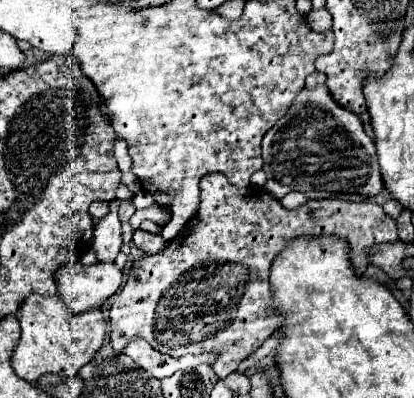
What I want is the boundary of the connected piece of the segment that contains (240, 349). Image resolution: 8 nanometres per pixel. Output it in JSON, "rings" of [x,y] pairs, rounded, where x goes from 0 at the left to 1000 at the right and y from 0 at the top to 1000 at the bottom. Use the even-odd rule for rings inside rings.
{"rings":[[[531,432],[498,437],[488,452],[488,508],[473,543],[435,578],[435,588],[406,613],[391,638],[348,643],[319,658],[319,678],[304,719],[285,739],[280,759],[266,774],[266,859],[275,889],[300,889],[304,864],[319,849],[353,849],[353,859],[406,894],[435,899],[444,889],[483,889],[502,879],[531,879],[531,899],[517,910],[517,935],[527,950],[546,950],[570,935],[575,915],[614,884],[633,859],[681,819],[681,789],[662,779],[657,764],[657,719],[652,719],[652,673],[667,643],[715,598],[758,598],[758,593],[812,593],[845,613],[845,658],[860,693],[884,683],[884,623],[923,608],[961,603],[959,565],[942,543],[928,538],[923,518],[903,508],[831,508],[831,503],[744,503],[715,528],[696,528],[657,487],[643,487],[638,472],[599,467],[570,472]],[[507,663],[585,663],[585,688],[507,688]]]}

